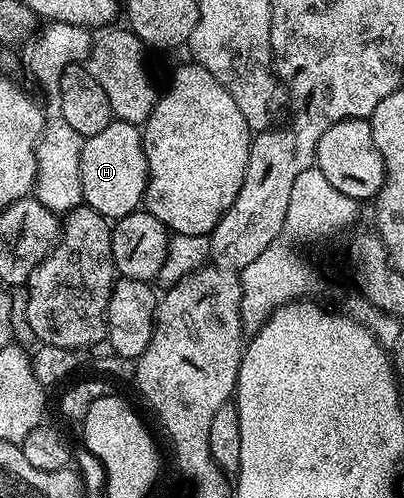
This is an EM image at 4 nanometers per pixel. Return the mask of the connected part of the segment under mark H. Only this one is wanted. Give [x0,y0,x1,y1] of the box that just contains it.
[80,121,147,221]

